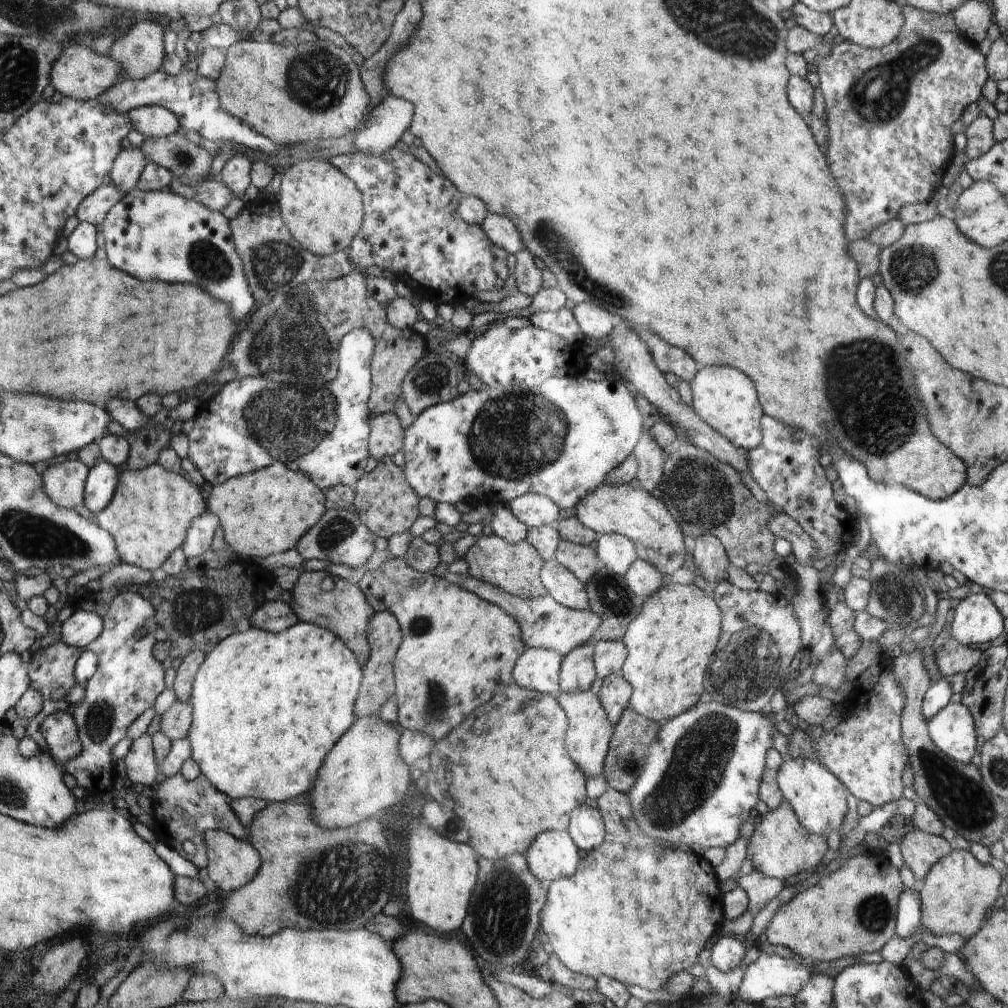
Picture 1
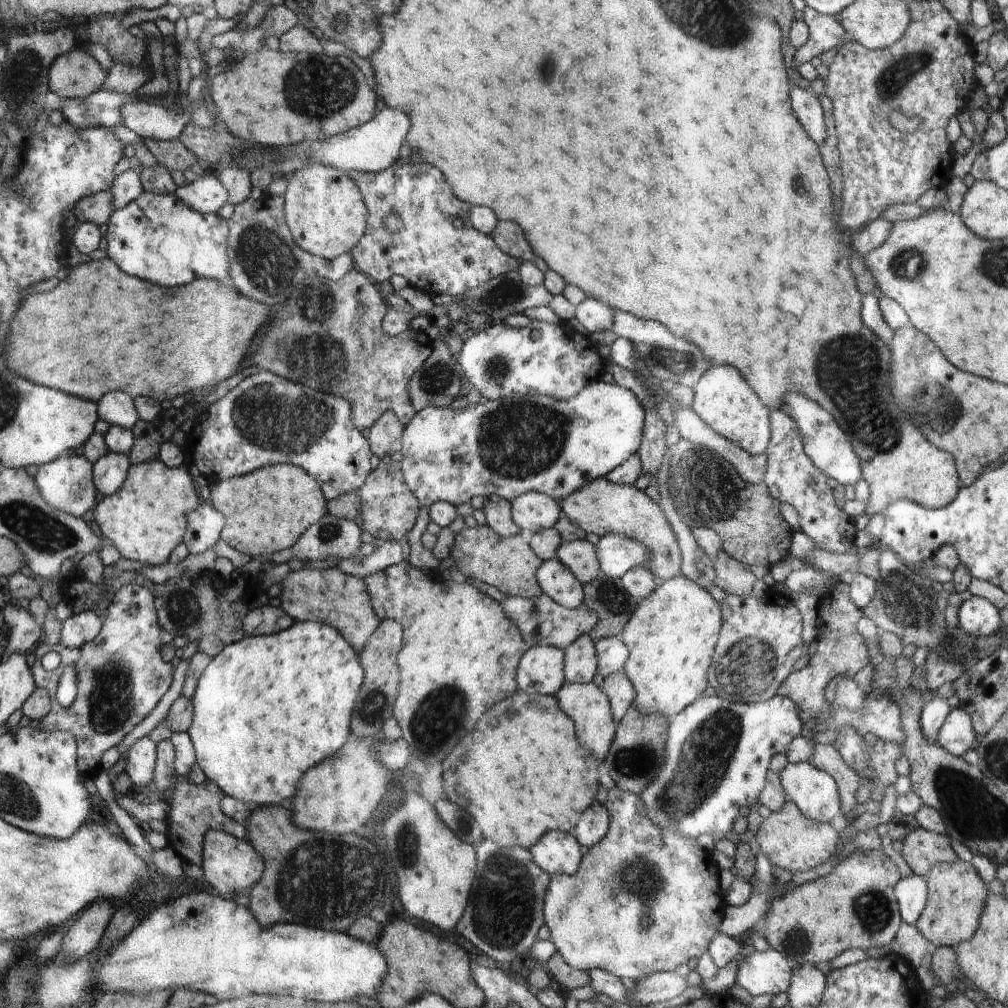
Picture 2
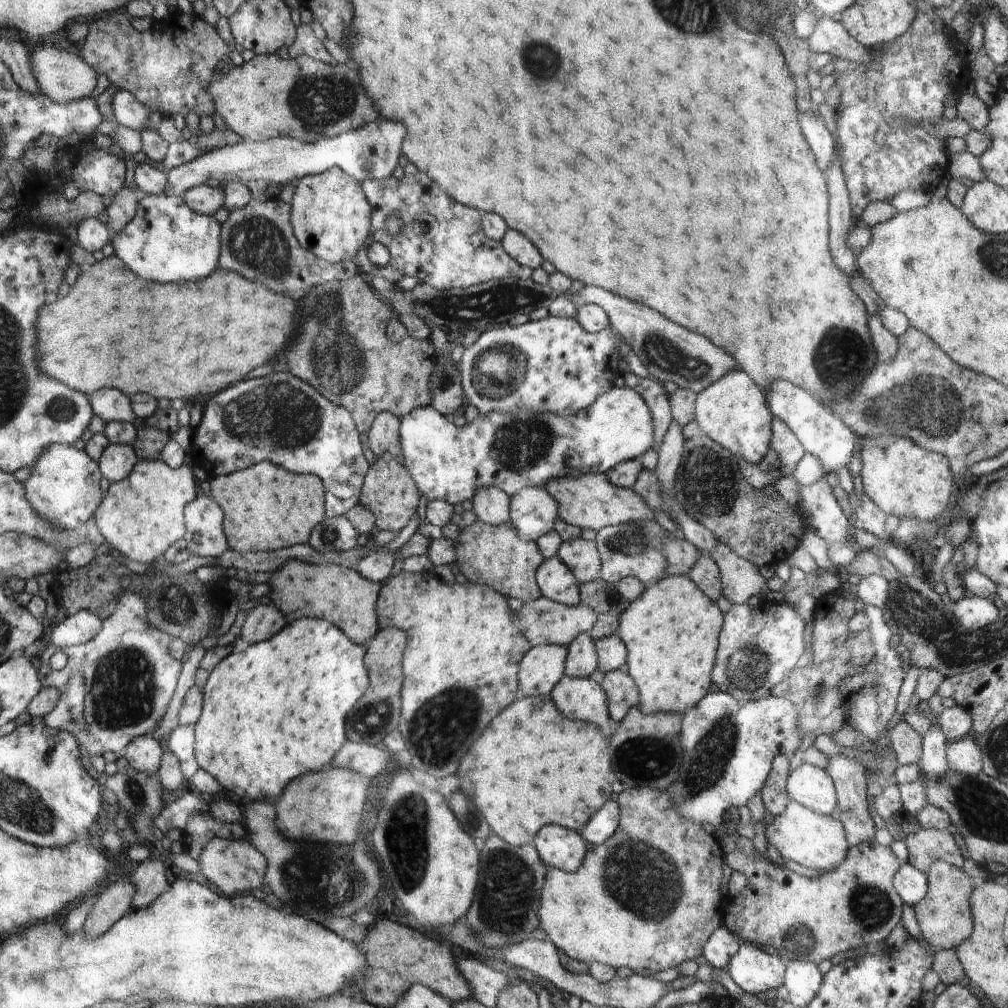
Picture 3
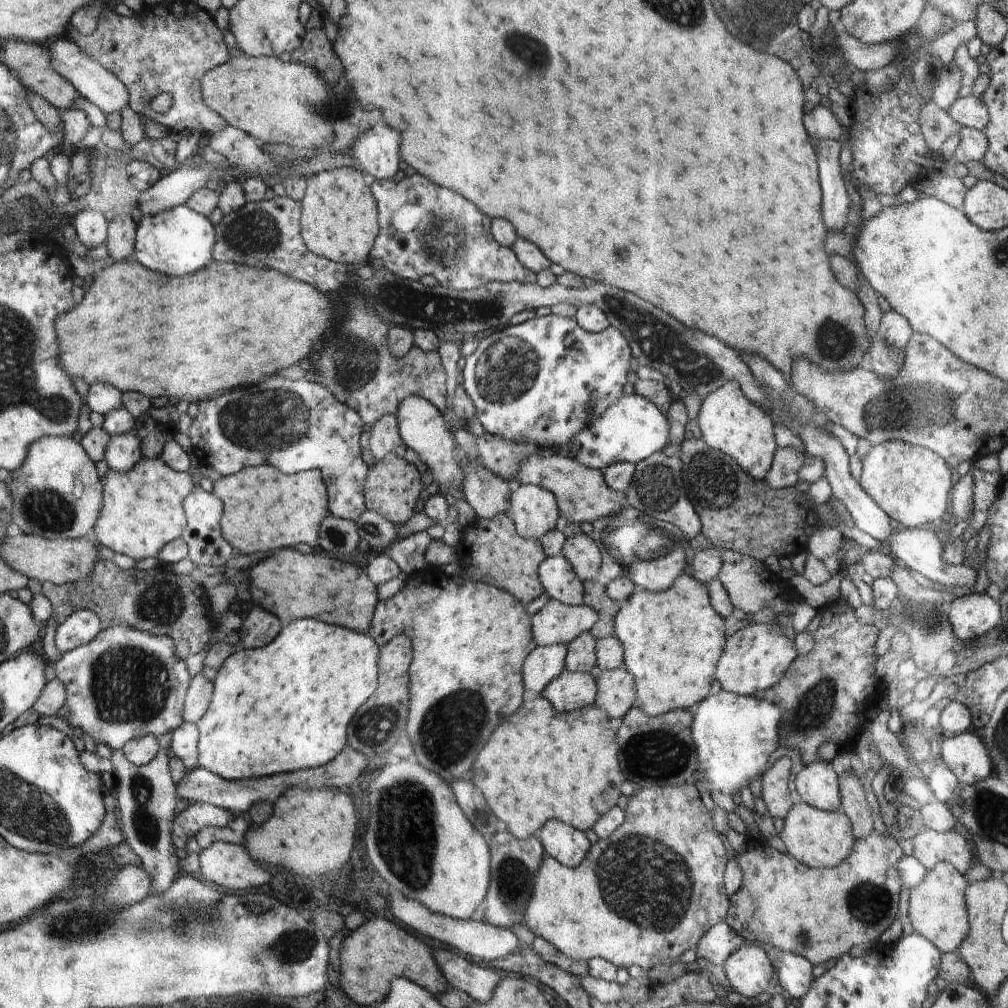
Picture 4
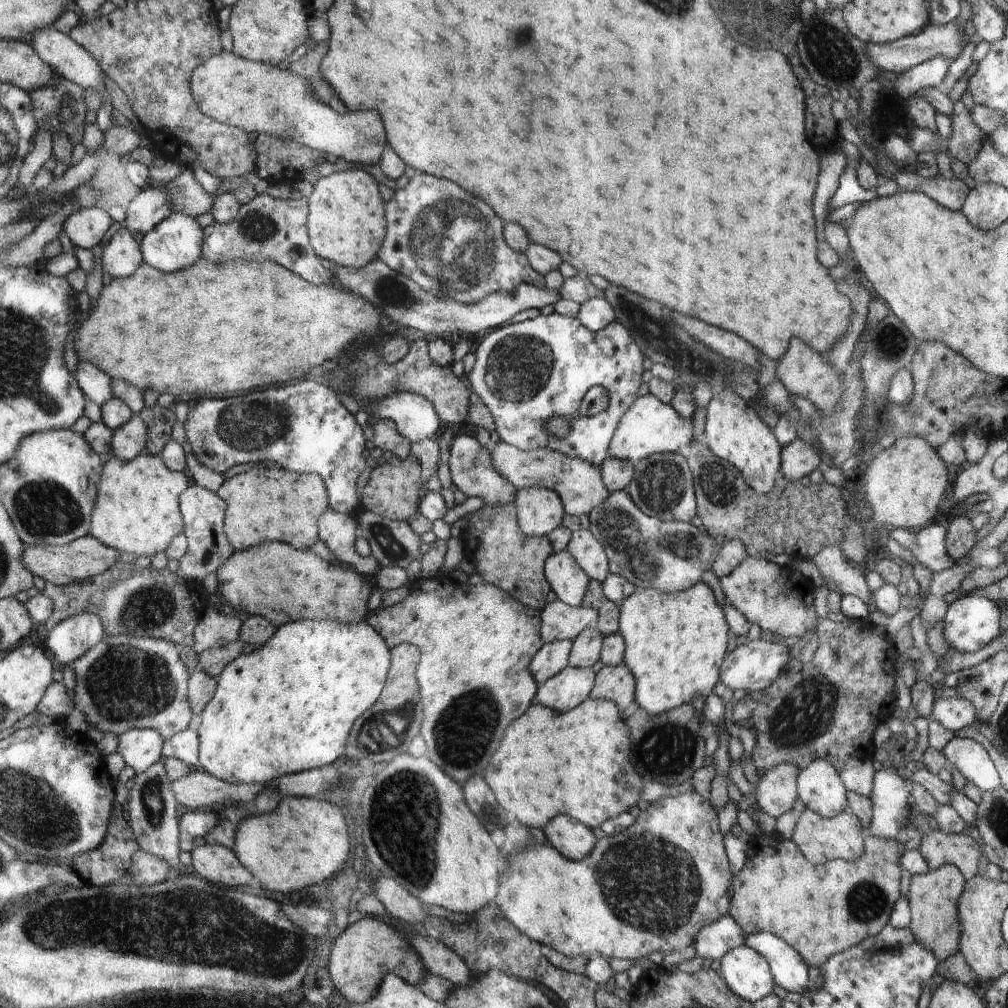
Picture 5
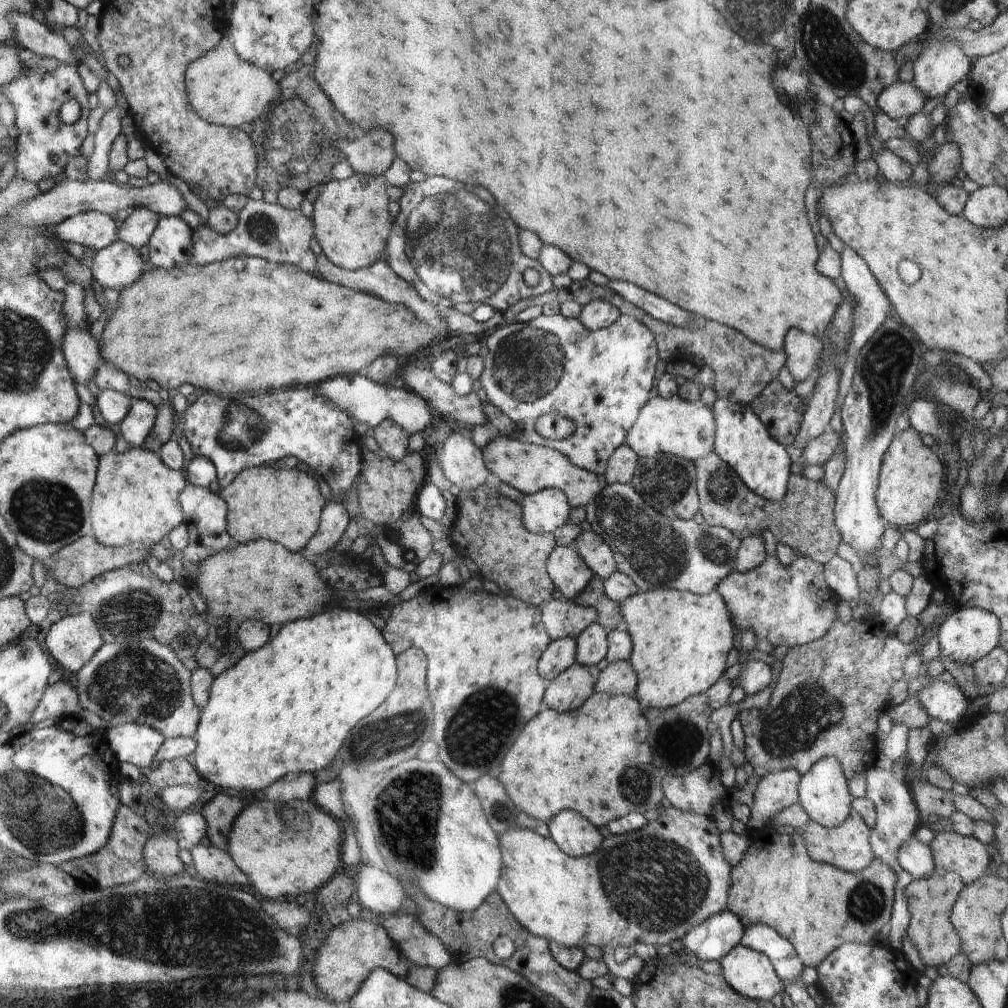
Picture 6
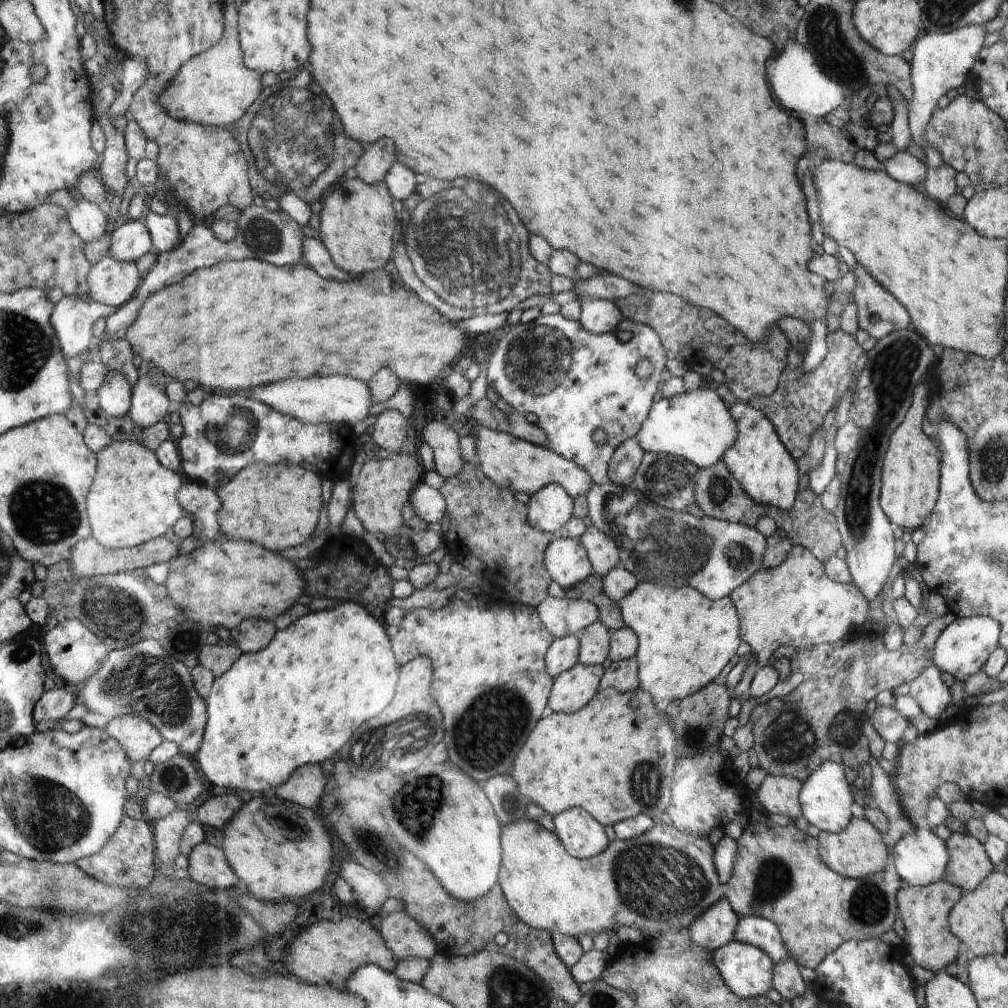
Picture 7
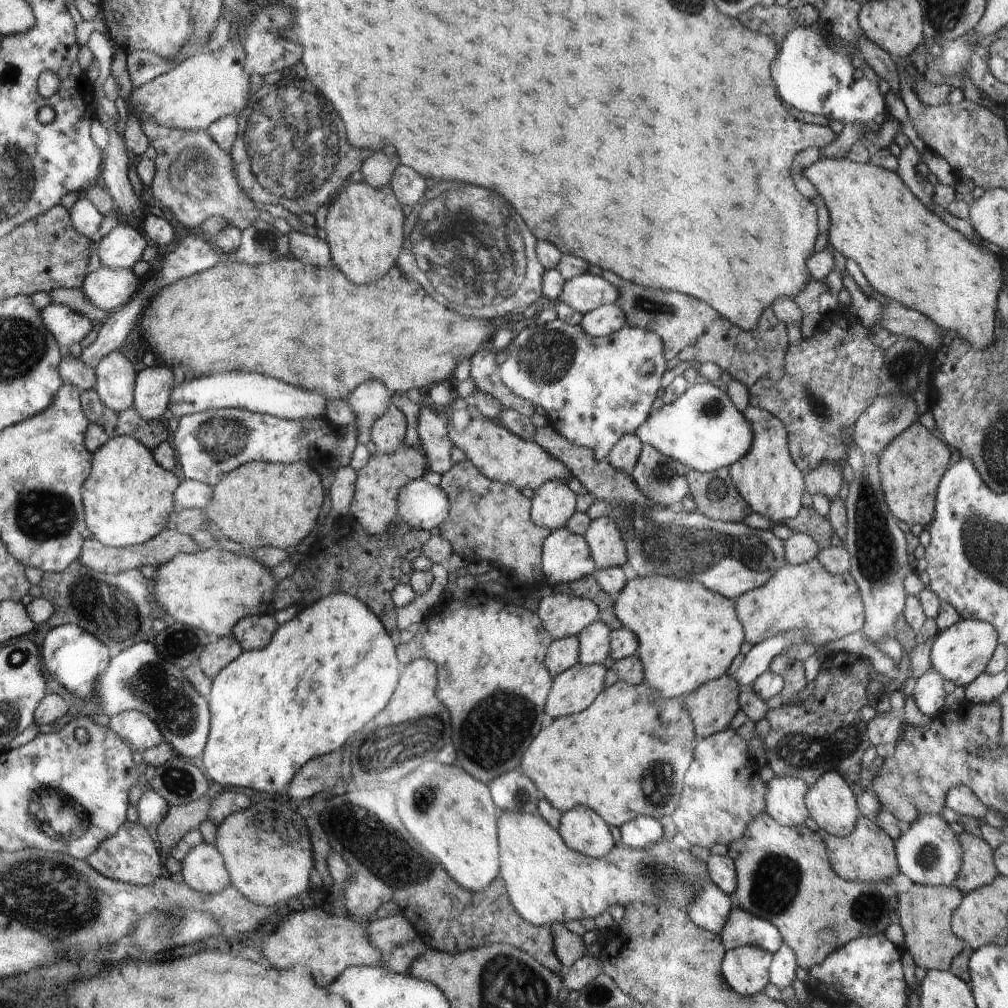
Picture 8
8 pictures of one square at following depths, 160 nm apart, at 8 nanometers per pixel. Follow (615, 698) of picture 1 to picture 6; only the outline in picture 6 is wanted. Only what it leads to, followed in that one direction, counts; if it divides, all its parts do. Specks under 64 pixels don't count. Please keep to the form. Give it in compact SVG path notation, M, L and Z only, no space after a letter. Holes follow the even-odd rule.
M629 660L608 663L599 674L598 684L595 686L596 693L636 697L639 686L638 675Z

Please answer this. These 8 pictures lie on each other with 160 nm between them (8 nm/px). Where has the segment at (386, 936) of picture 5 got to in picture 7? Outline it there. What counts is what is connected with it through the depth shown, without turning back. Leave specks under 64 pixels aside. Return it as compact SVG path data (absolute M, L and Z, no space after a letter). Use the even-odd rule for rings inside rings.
M349 910L340 916L330 916L330 920L318 920L308 930L304 930L294 944L286 950L286 968L298 976L304 978L308 984L316 984L320 980L332 982L336 990L344 990L346 978L351 976L359 966L375 964L385 971L394 972L398 959L387 946L383 935L374 930L368 919L356 919L350 916Z

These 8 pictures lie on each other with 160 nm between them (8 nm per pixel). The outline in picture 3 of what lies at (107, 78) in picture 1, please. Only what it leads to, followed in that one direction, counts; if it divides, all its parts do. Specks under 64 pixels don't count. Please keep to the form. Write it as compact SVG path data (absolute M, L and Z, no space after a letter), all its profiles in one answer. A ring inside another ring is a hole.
M40 47L40 52L36 52L32 60L33 69L38 74L37 80L41 85L42 92L48 94L54 102L66 104L66 102L90 97L97 86L97 73L94 68L84 62L78 52Z

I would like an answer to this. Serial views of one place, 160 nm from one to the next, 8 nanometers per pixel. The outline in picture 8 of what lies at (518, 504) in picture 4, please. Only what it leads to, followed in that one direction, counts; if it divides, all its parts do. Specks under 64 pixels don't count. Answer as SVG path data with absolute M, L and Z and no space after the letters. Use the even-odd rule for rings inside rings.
M546 481L534 491L532 522L541 527L548 527L550 530L564 528L576 512L577 498L564 481Z

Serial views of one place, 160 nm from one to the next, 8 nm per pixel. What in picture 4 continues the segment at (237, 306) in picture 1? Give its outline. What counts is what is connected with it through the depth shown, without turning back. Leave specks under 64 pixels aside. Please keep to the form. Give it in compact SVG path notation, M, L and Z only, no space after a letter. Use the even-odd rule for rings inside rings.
M185 204L175 206L174 209L158 213L157 215L144 215L137 226L135 234L135 258L146 268L156 270L168 276L184 276L190 272L200 270L210 258L215 246L215 226L207 216L198 214Z

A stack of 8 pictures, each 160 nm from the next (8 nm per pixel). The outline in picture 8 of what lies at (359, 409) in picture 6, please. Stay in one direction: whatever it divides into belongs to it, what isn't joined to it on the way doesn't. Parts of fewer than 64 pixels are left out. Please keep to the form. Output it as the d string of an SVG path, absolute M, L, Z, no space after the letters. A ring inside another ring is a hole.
M228 372L228 374L212 374L206 378L196 378L174 387L171 392L170 412L174 417L180 418L210 409L246 409L253 413L272 415L281 419L298 420L324 417L329 400L321 394L300 390L296 386L284 384L280 380L274 380L262 374Z

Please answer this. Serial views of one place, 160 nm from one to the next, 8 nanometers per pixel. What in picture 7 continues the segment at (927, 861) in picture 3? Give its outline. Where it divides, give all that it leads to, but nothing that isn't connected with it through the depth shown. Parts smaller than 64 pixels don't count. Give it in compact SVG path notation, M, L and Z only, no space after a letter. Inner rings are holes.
M952 833L945 841L952 858L944 880L964 891L976 889L987 876L994 872L993 864L986 856L987 849L970 834Z

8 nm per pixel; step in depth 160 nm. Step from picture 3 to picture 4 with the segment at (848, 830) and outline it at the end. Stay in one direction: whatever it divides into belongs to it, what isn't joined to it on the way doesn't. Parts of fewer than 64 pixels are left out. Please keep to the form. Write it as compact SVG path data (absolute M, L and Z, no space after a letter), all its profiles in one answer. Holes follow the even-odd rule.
M848 773L840 777L841 795L843 796L842 811L853 826L856 841L866 838L874 829L872 811L866 801L862 779L856 774Z

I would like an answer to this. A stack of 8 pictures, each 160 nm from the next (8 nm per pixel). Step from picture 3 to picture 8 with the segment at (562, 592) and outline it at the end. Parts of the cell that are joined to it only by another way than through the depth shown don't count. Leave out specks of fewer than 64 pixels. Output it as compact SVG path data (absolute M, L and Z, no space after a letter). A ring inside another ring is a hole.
M565 526L552 530L544 540L542 563L550 586L590 577L598 568L587 539Z

